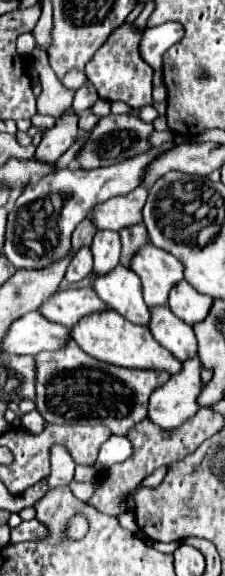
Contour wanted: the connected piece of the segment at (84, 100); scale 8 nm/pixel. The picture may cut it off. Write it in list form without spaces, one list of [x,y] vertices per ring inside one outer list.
[[[84,82],[84,86],[74,92],[72,108],[74,108],[74,112],[84,112],[84,110],[92,108],[92,104],[96,100],[98,100],[98,92],[94,90],[94,86],[90,82]]]

